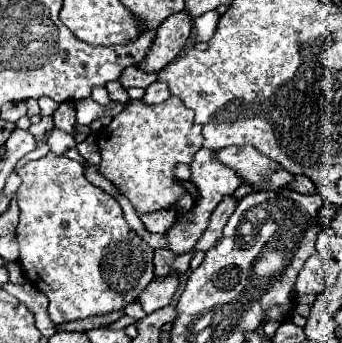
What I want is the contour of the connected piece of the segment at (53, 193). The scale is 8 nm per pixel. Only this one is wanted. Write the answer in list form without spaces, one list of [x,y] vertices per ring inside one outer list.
[[[54,153],[28,161],[18,175],[22,179],[16,191],[20,207],[18,261],[28,281],[48,297],[50,319],[60,325],[108,315],[136,301],[154,277],[154,249],[130,229],[118,201],[88,183],[78,161]]]

